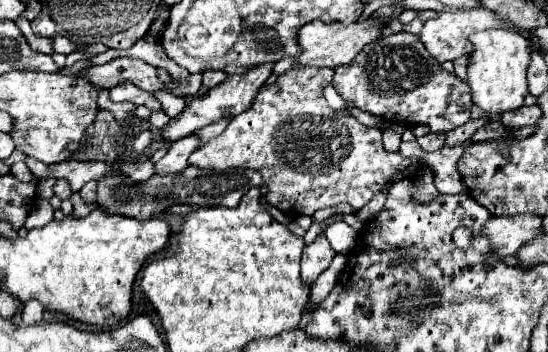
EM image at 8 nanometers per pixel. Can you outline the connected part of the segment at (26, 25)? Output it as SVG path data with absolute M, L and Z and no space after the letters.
M22 18L16 26L22 30L22 34L25 36L32 50L48 55L54 53L54 49L52 48L52 39L40 37L34 34L32 28L30 28L30 22L28 22L26 18Z

